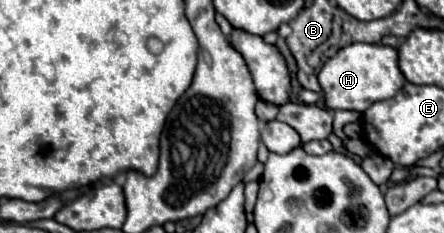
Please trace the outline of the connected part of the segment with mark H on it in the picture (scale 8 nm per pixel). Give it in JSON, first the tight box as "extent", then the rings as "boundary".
{"extent":[318,44,406,112],"boundary":[[[350,44],[336,52],[318,74],[324,90],[324,102],[332,110],[364,112],[378,100],[392,98],[406,82],[398,68],[398,50],[382,44]]]}

